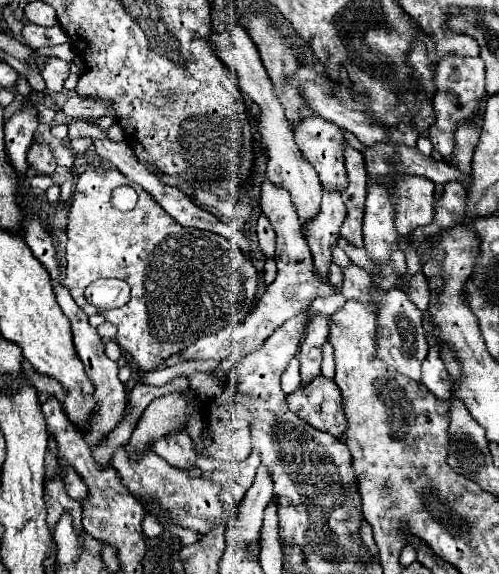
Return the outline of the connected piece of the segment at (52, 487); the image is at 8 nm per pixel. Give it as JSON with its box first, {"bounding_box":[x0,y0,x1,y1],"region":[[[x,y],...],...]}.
{"bounding_box":[46,475,84,535],"region":[[[56,475],[54,479],[46,481],[46,507],[48,507],[48,527],[50,531],[54,531],[56,523],[60,521],[60,517],[64,513],[72,515],[72,523],[74,523],[74,529],[82,535],[84,529],[82,529],[82,521],[80,521],[80,513],[82,513],[82,505],[74,499],[70,499],[64,491],[64,483],[62,483],[62,477]]]}

